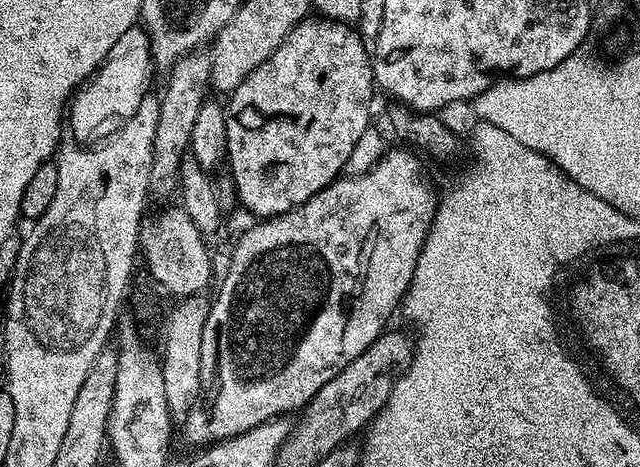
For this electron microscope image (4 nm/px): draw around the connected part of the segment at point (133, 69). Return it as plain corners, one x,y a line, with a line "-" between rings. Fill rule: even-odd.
140,25
127,28
119,40
111,47
111,52
98,66
96,73
74,91
67,106
67,130
70,137
85,144
105,122
111,118
124,120
133,115
139,104
147,97
149,84
155,71
153,45
149,43
147,32

